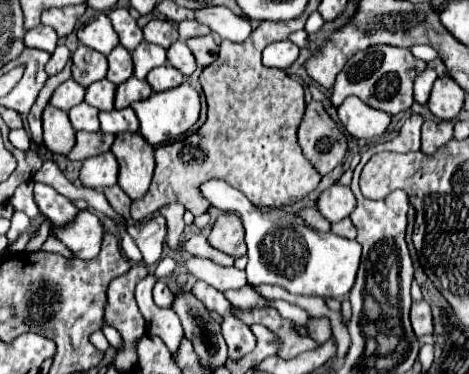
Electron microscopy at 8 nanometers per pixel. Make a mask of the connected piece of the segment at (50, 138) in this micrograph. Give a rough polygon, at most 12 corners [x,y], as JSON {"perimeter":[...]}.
{"perimeter":[[48,105],[42,113],[44,147],[68,155],[76,131],[68,113]]}

